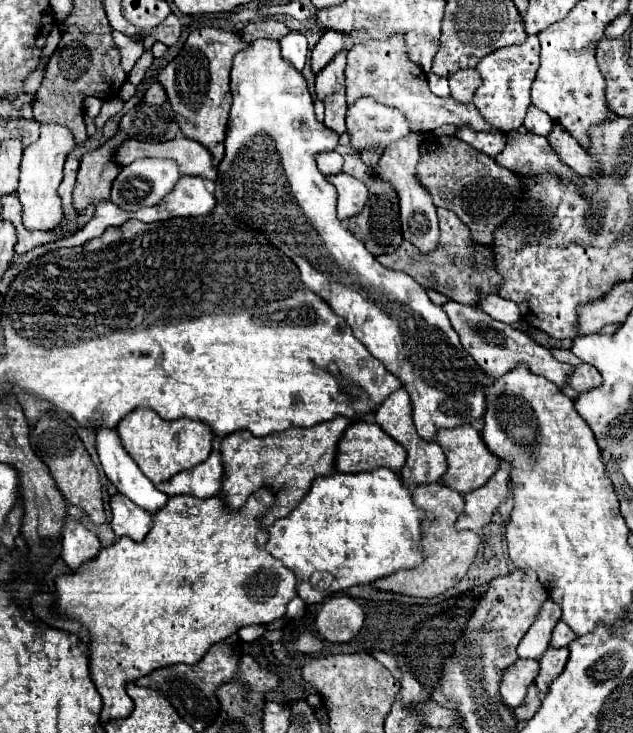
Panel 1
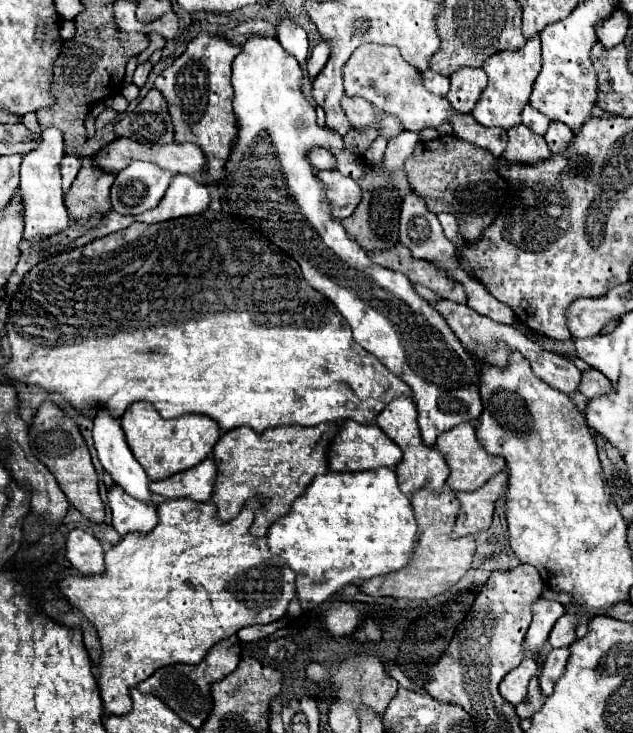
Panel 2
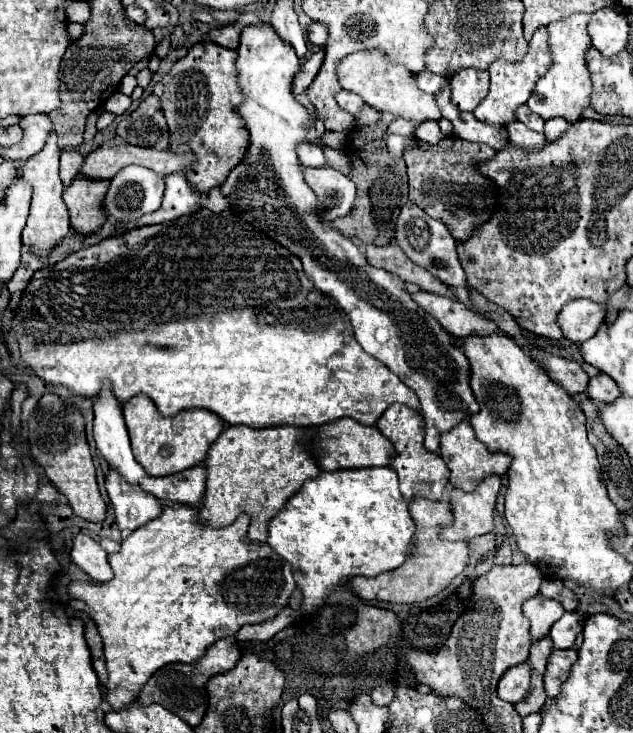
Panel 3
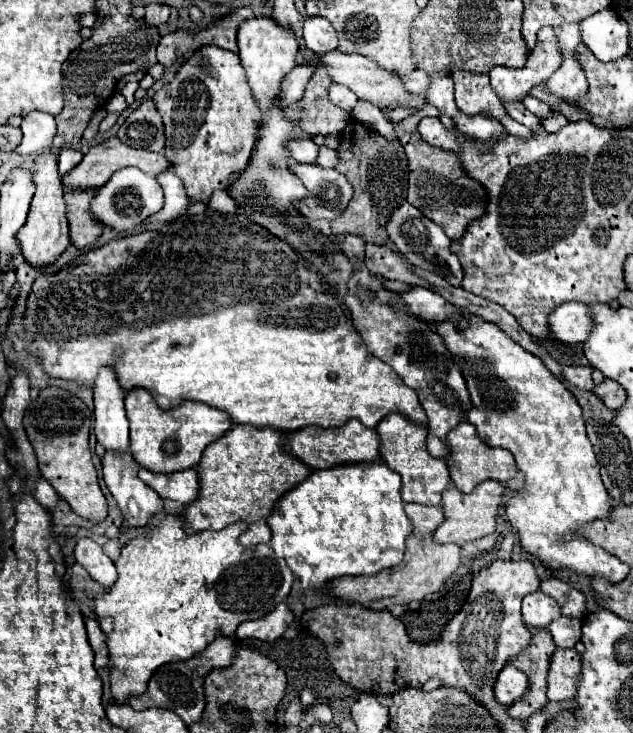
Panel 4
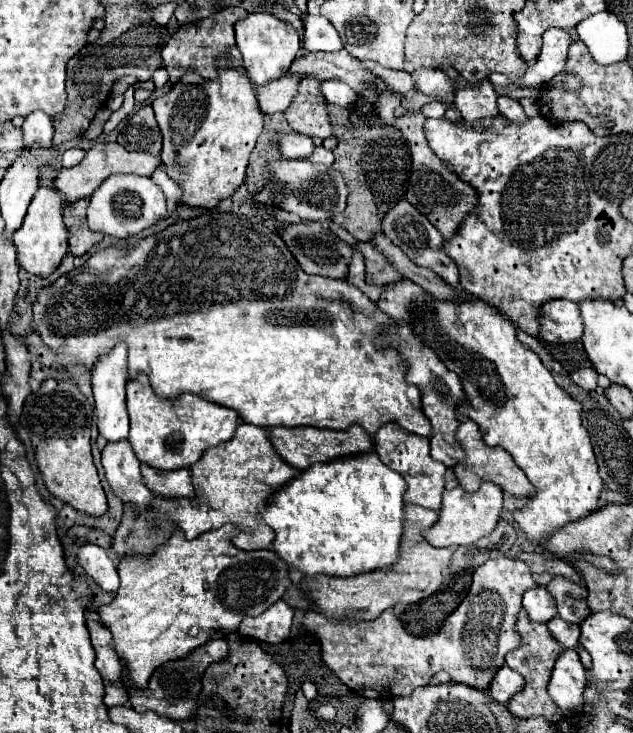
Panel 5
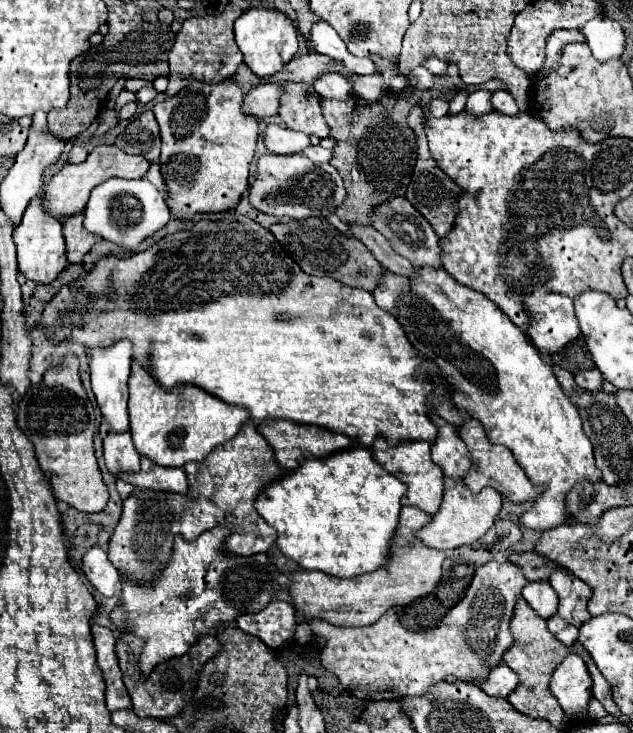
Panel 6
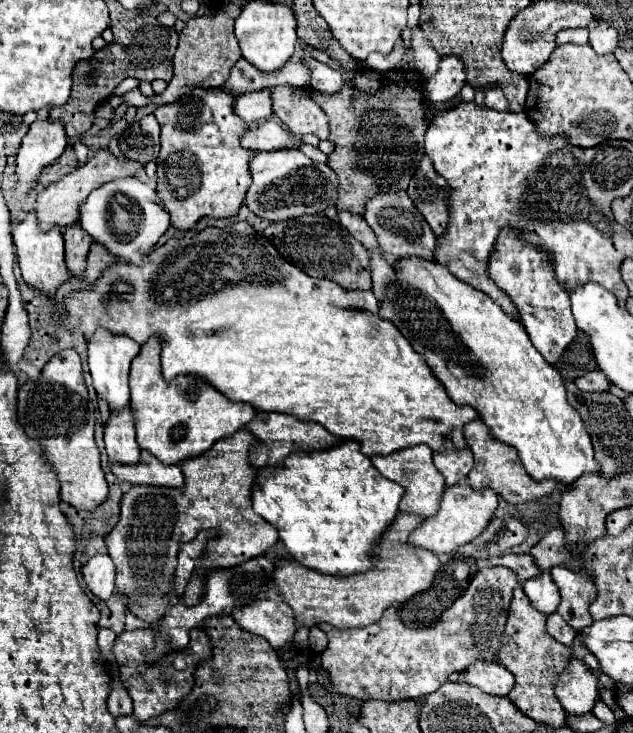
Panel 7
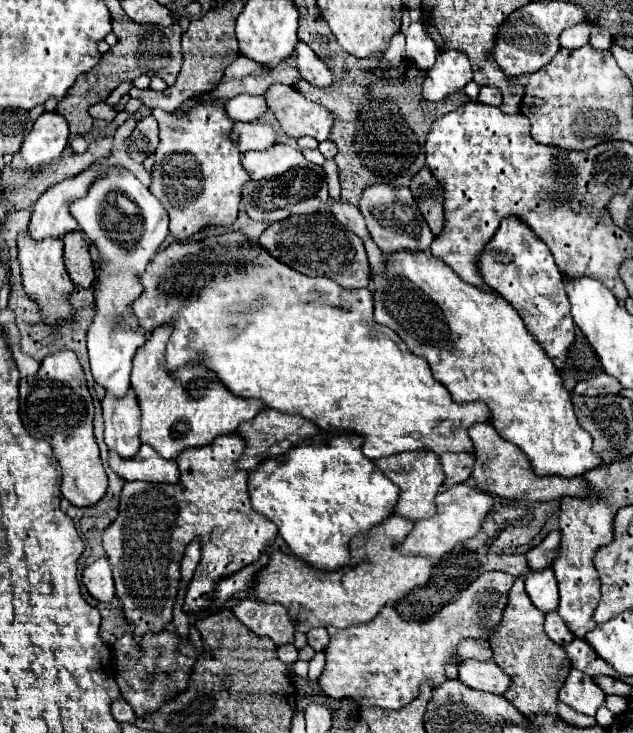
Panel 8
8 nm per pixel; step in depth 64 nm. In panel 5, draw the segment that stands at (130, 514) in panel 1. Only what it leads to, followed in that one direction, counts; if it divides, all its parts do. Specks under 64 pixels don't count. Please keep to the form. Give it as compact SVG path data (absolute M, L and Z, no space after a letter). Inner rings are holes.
M122 440L120 444L106 444L102 450L102 466L108 484L124 504L134 504L136 508L146 508L152 504L154 494L142 482L140 462L128 440Z

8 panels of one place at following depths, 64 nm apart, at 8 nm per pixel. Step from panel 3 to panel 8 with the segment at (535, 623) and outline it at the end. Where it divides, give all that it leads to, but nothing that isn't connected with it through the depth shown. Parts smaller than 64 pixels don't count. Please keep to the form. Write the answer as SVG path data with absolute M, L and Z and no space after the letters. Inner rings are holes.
M550 568L542 572L532 572L526 576L526 594L530 596L532 604L542 610L544 614L558 608L558 586L554 572Z

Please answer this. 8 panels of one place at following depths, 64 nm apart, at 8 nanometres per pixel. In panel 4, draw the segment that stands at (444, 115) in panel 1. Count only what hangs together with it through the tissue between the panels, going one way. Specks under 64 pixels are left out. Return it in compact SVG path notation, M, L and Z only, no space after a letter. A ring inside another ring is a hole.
M334 50L334 52L328 52L328 54L320 54L316 58L320 60L322 66L328 68L328 72L330 72L330 76L332 76L332 80L336 84L342 84L342 86L350 88L360 100L372 102L378 108L388 108L388 106L400 108L400 106L404 106L406 110L420 112L420 110L424 110L428 106L428 98L424 94L414 94L414 92L406 90L404 80L396 72L390 72L390 70L382 68L378 62L368 60L366 56L360 56L360 54L342 54L342 52Z

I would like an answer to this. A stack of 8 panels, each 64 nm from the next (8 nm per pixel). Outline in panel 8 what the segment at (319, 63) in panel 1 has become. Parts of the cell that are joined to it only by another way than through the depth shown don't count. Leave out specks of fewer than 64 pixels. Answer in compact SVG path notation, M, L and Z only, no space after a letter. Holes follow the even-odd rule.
M242 94L228 100L228 116L236 122L256 122L260 116L268 112L268 104L264 96Z

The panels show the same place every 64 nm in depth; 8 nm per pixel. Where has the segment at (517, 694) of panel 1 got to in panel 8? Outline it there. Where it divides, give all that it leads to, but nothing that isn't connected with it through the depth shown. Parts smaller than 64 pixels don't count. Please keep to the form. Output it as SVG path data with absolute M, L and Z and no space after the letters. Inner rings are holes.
M464 660L458 670L460 682L464 682L470 688L492 692L492 694L504 694L510 688L510 678L502 672L502 668L496 662L480 662L480 660Z

